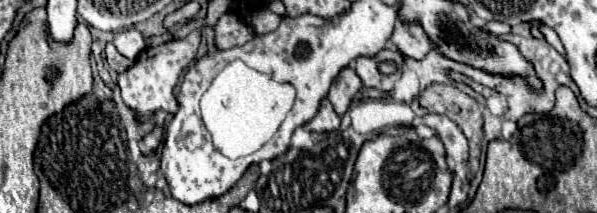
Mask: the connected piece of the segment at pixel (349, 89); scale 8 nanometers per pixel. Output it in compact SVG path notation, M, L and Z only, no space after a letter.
M344 68L336 78L334 84L328 90L328 100L332 102L338 116L344 116L348 110L354 94L362 88L362 80L358 80L358 74L354 68Z

